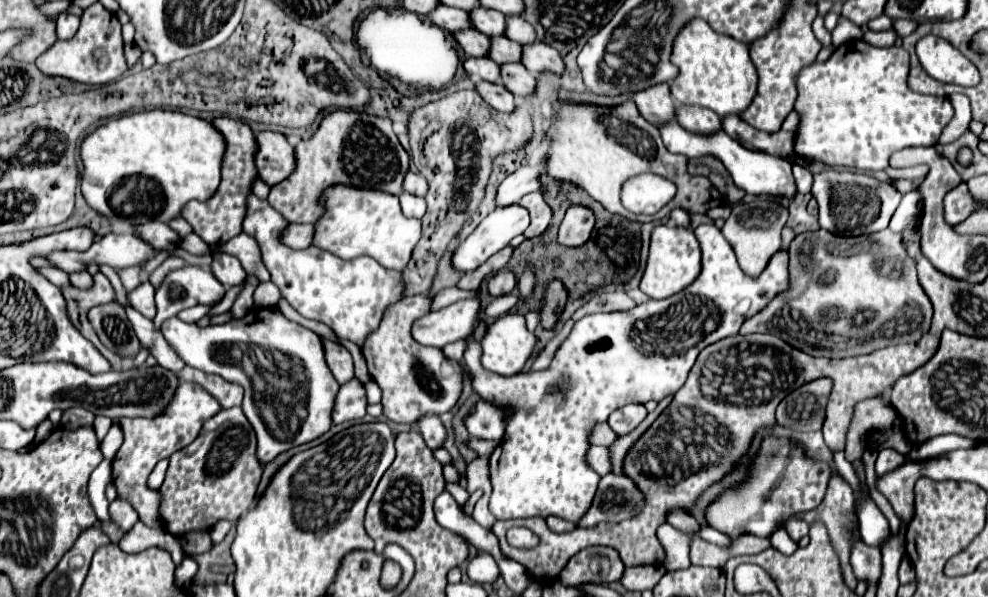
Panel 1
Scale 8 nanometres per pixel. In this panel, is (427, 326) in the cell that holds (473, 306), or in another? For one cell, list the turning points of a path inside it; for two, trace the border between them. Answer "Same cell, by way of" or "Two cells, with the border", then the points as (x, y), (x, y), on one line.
Same cell, by way of (453, 322)

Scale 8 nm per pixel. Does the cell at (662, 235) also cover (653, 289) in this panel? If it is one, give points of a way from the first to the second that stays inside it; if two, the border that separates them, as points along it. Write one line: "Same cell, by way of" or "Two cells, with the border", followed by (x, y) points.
Same cell, by way of (667, 265)

